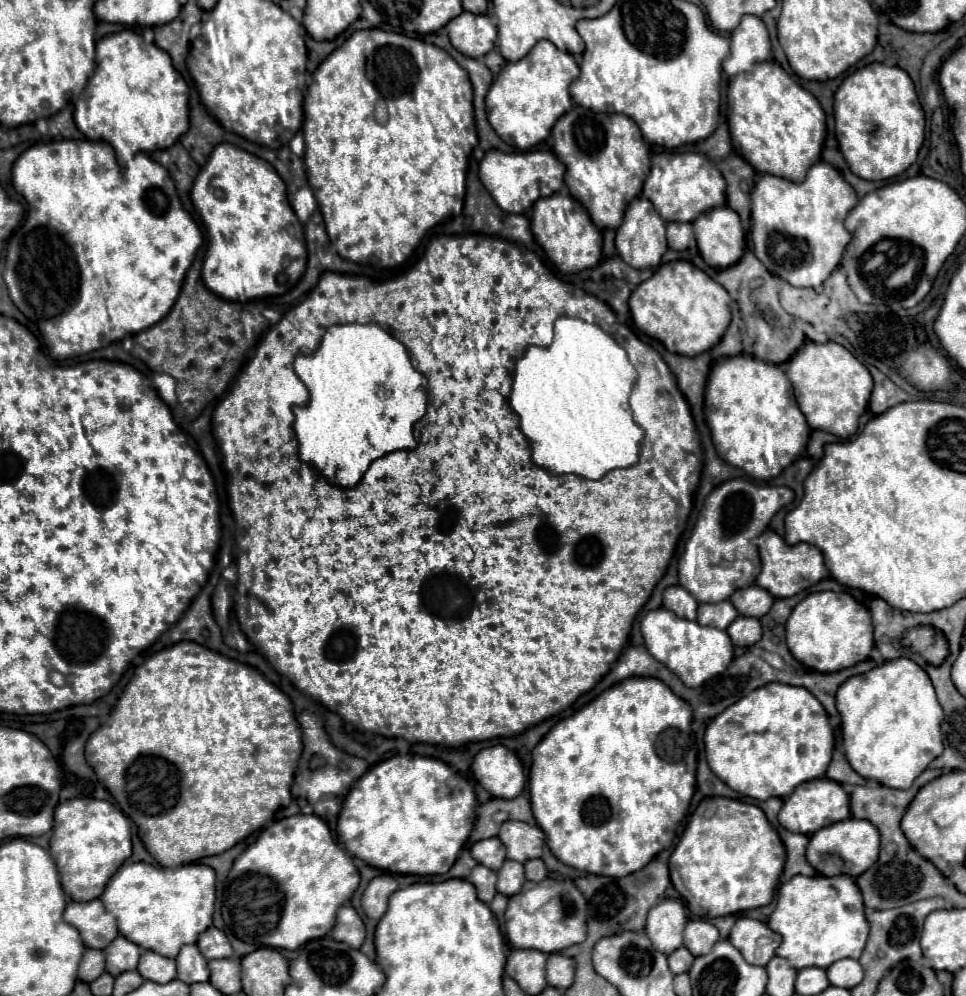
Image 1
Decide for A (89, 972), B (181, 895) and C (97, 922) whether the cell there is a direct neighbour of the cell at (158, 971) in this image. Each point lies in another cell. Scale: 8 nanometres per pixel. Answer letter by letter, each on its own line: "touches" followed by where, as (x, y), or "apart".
A: apart
B: touches (159, 953)
C: apart

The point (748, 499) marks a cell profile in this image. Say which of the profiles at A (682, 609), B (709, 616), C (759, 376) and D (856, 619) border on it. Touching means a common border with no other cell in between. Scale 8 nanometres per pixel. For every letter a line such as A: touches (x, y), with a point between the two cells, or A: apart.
A: touches (689, 593)
B: touches (713, 602)
C: touches (755, 480)
D: apart

